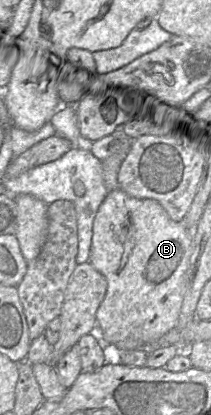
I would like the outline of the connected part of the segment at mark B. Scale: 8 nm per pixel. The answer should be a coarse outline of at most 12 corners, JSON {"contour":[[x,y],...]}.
{"contour":[[108,191],[88,260],[104,344],[155,343],[191,283],[192,231]]}

